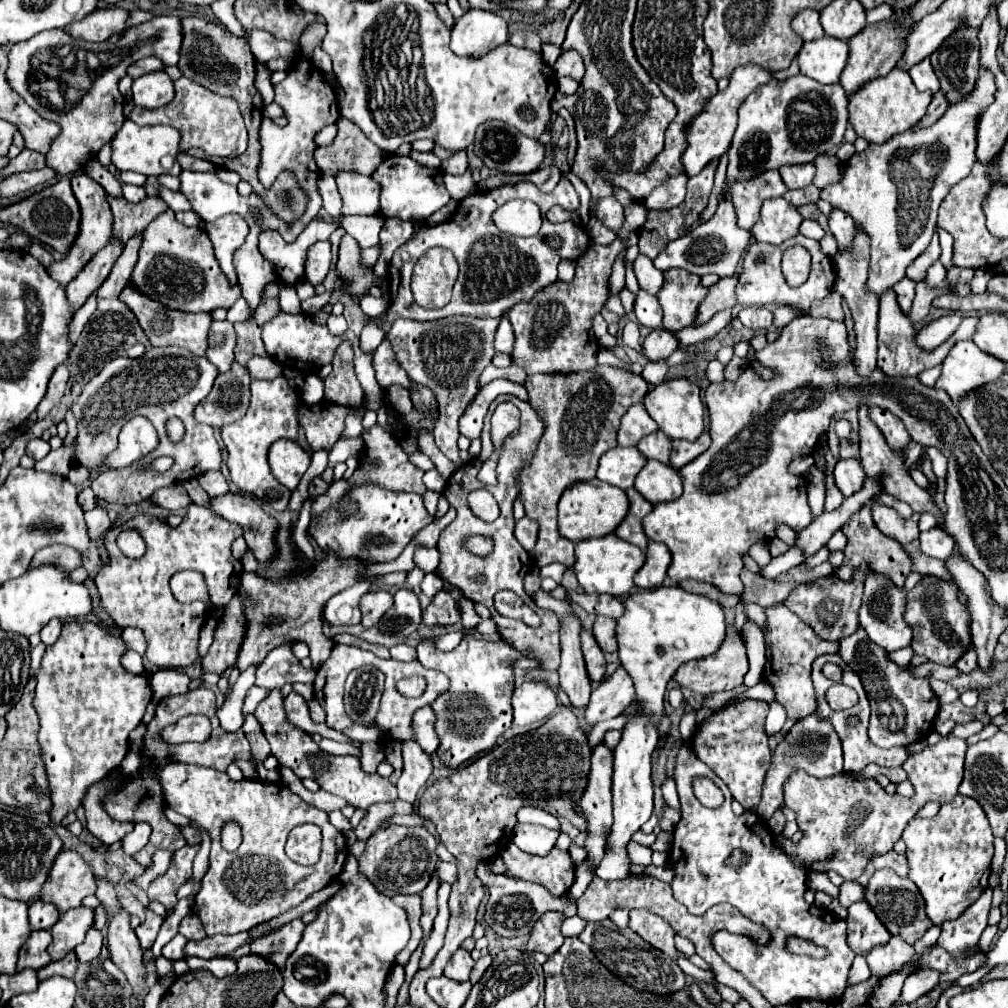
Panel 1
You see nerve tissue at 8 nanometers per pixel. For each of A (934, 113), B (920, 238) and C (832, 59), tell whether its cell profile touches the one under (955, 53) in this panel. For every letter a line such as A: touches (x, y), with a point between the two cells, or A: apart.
A: touches (945, 96)
B: touches (970, 91)
C: apart

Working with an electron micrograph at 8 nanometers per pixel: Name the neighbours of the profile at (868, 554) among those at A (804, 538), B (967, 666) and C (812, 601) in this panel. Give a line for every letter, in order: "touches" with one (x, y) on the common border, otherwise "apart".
A: touches (854, 515)
B: apart
C: touches (862, 565)

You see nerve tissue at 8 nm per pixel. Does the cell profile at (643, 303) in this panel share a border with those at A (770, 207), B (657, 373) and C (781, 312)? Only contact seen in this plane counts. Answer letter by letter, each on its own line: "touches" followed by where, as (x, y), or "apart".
A: apart
B: apart
C: apart

